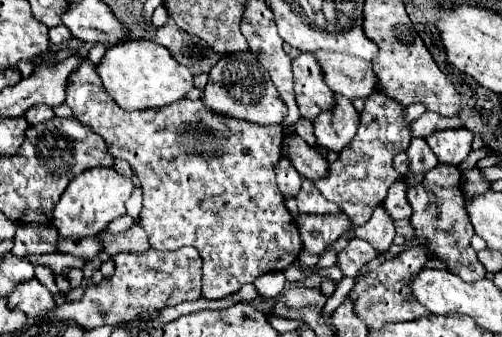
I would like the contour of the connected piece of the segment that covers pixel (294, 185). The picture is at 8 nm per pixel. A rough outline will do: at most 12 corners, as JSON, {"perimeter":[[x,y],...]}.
{"perimeter":[[287,157],[275,167],[285,199],[295,197],[303,177]]}

